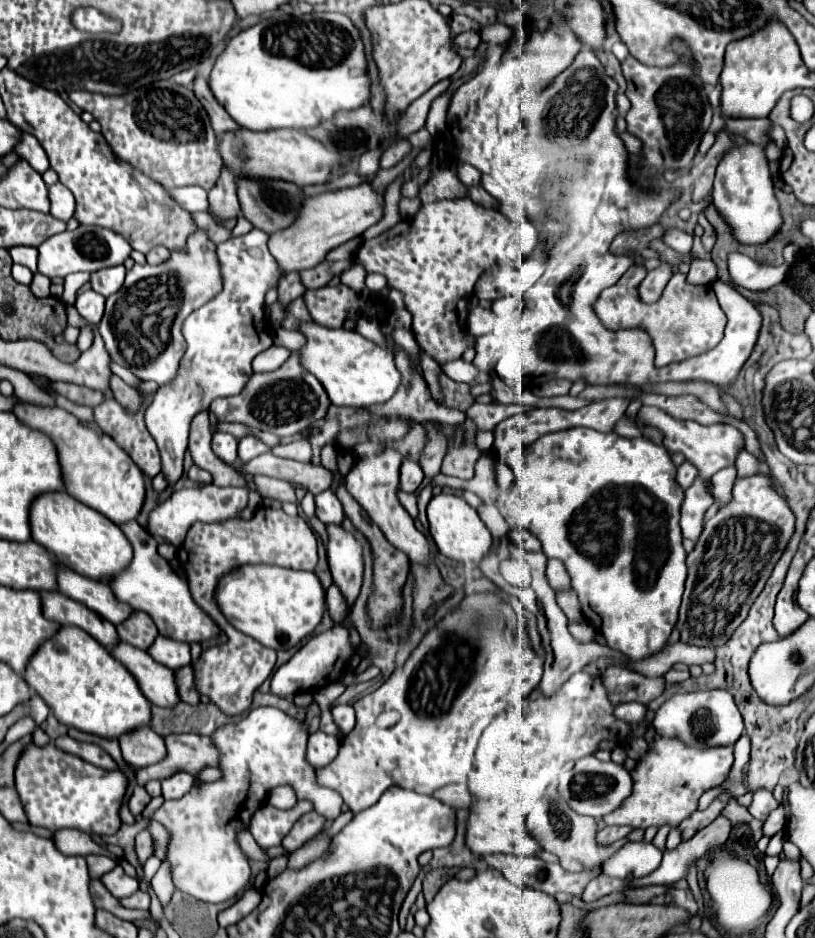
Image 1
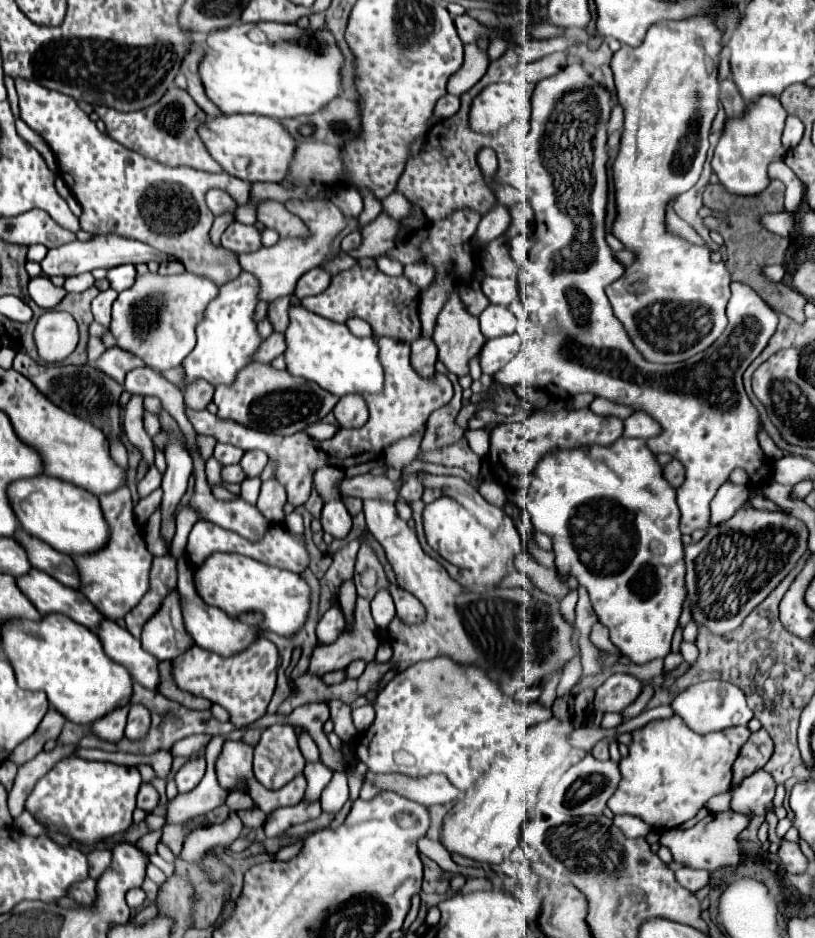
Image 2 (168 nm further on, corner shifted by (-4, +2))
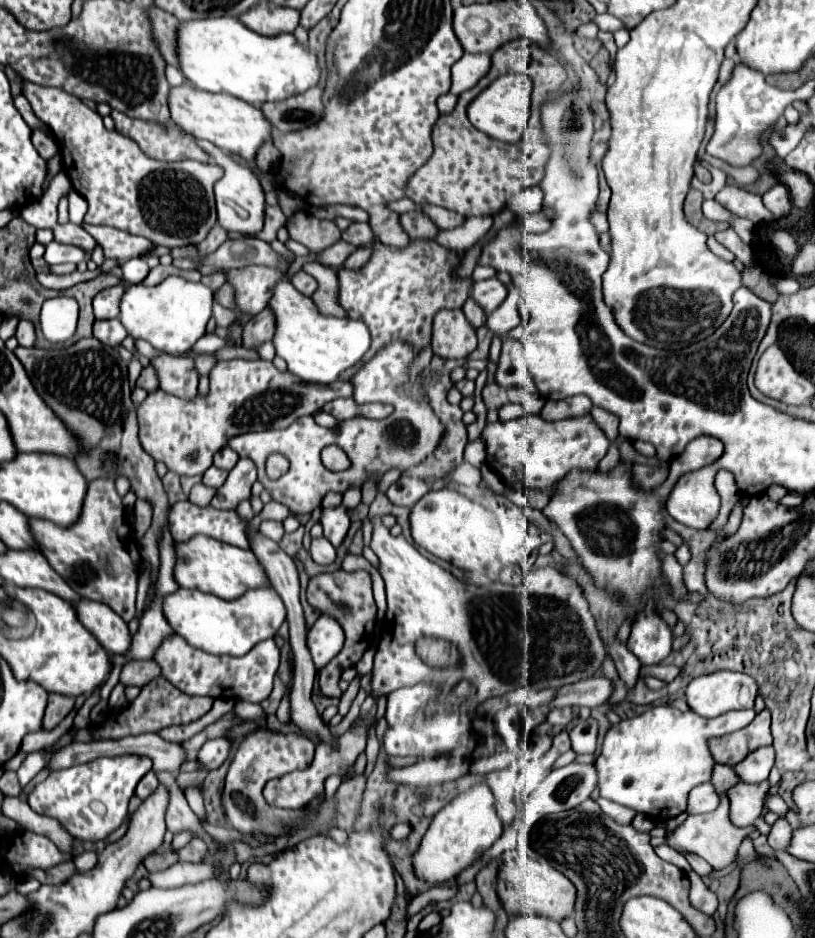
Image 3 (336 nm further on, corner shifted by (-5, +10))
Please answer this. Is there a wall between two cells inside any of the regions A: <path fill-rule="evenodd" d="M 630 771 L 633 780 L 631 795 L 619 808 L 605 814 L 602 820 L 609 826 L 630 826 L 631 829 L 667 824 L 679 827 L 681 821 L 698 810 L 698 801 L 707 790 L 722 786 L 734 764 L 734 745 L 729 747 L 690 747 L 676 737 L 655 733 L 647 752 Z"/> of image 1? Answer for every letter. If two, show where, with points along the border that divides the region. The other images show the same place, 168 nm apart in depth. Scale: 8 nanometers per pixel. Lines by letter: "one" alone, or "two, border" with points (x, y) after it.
A: one

